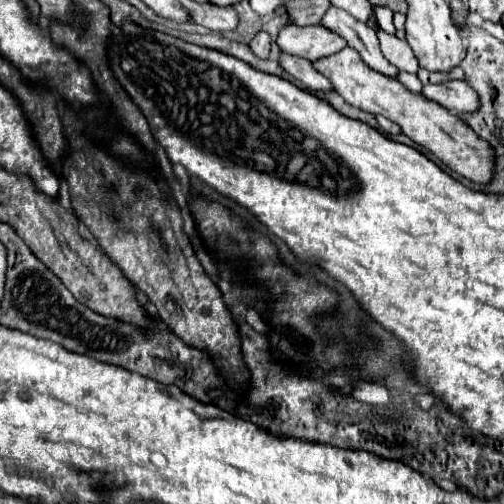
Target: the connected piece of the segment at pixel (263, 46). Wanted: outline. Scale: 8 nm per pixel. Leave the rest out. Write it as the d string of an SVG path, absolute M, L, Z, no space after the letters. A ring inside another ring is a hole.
M259 31L253 41L249 43L249 47L253 49L253 53L259 57L259 59L267 59L269 57L269 47L271 47L271 37L269 33L265 31Z

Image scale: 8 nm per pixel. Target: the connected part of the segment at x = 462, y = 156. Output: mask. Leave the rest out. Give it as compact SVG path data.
M345 47L341 53L333 55L333 69L321 69L321 67L331 67L331 59L319 59L313 63L321 75L325 75L331 83L333 89L353 107L363 109L371 115L383 115L397 123L401 131L411 137L415 143L421 147L429 149L437 159L441 159L447 167L451 167L455 173L477 181L477 183L487 183L491 179L493 171L493 151L487 145L487 141L479 139L463 119L459 119L455 113L447 111L439 103L429 101L421 93L411 93L405 89L397 79L387 77L363 63L359 53L353 47Z

